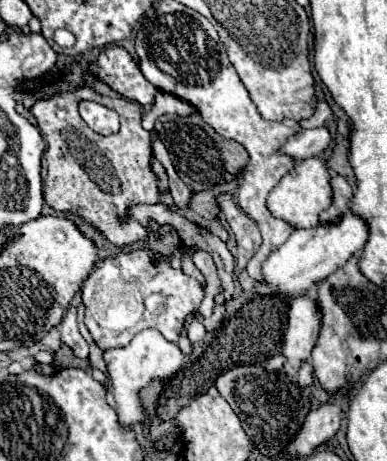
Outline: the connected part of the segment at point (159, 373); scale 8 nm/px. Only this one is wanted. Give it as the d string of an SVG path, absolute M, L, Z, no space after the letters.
M146 329L146 331L138 333L128 347L104 351L104 359L108 365L110 387L112 387L112 393L116 399L118 421L122 427L128 427L128 429L138 429L144 425L146 411L138 397L140 389L144 389L152 379L166 379L166 377L174 375L184 363L184 355L178 349L178 345L166 341L160 335L160 331L156 331L156 329Z

